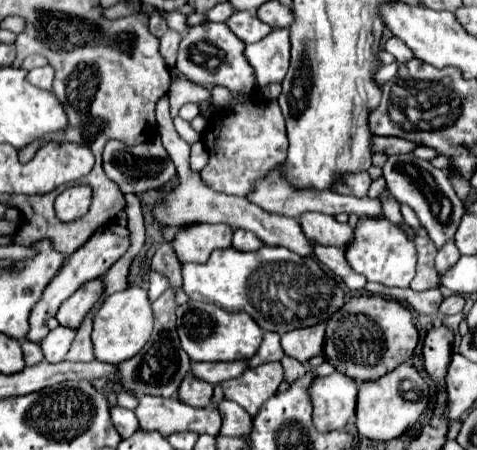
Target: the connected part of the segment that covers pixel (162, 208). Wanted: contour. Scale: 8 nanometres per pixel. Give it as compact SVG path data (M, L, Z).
M163 96L157 104L157 124L159 124L159 136L163 140L163 146L171 154L171 160L177 166L177 178L179 178L179 184L169 194L159 198L155 202L155 206L151 208L153 218L161 226L183 226L183 224L195 224L195 222L209 222L209 224L223 222L231 228L243 228L243 230L253 232L263 244L289 248L303 258L313 256L313 244L305 238L305 234L303 234L303 230L301 230L301 226L295 218L287 218L287 216L279 216L279 214L267 214L265 210L261 210L253 202L247 202L247 198L229 196L229 194L211 190L207 184L203 184L201 176L189 168L189 144L183 138L179 138L179 134L175 132L173 120L169 116L167 96Z

